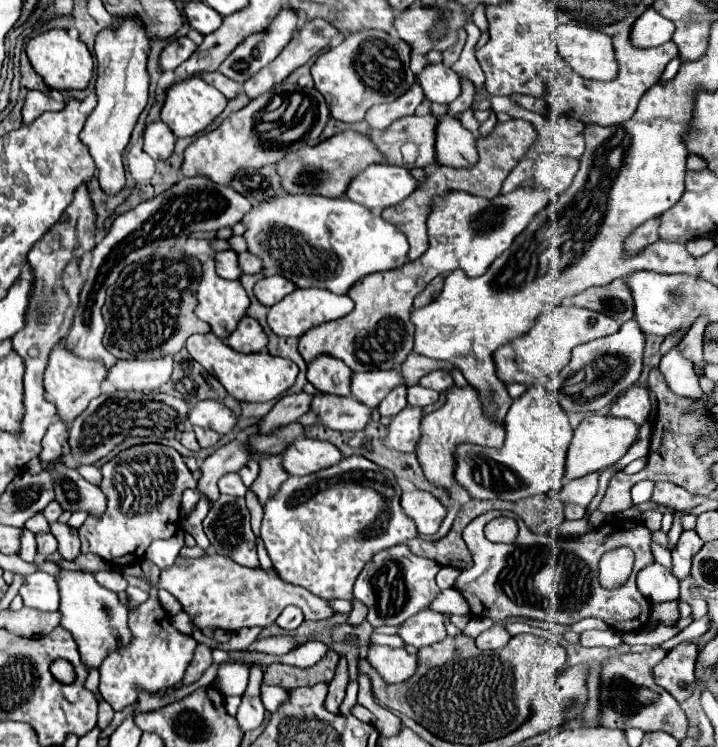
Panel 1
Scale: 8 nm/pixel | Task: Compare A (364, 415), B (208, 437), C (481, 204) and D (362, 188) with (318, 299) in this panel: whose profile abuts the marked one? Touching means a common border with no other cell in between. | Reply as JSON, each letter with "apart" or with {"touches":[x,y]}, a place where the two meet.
{"A":"apart","B":"apart","C":{"touches":[333,321]},"D":"apart"}

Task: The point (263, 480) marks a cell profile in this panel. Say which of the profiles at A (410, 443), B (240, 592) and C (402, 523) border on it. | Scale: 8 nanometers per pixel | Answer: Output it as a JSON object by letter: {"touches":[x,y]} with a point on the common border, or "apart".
{"A":"apart","B":"apart","C":{"touches":[277,491]}}

